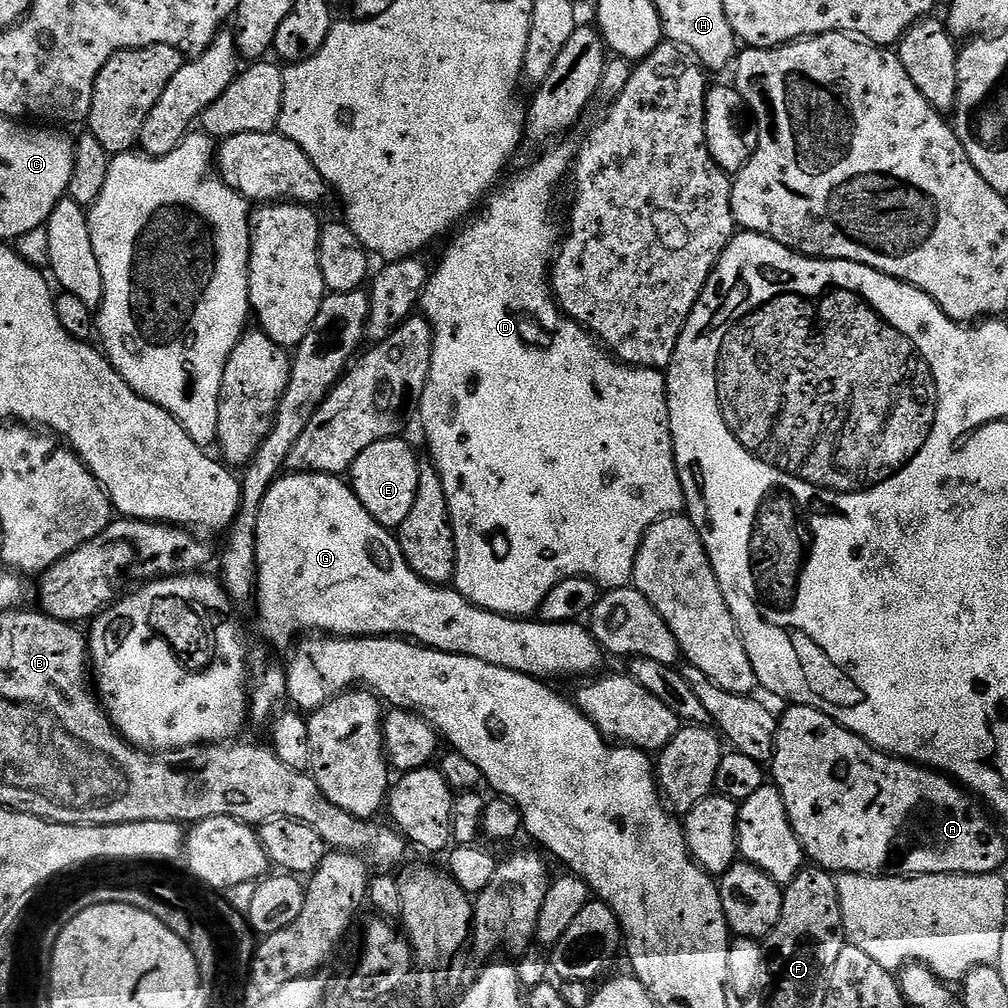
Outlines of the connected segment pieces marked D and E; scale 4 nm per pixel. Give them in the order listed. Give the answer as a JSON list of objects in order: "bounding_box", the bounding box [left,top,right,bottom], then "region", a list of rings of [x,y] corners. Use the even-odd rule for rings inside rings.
[{"bounding_box":[418,143,685,618],"region":[[[557,143],[557,148],[549,147],[544,157],[537,164],[529,166],[525,172],[520,172],[505,188],[500,188],[488,200],[488,205],[481,210],[476,216],[476,221],[449,246],[444,252],[444,257],[440,260],[437,268],[431,269],[428,285],[424,287],[424,295],[422,297],[422,315],[424,319],[432,323],[432,333],[434,334],[434,350],[432,351],[432,361],[430,362],[430,374],[428,381],[424,387],[424,393],[420,399],[420,407],[418,409],[418,420],[424,423],[424,436],[428,439],[428,452],[431,463],[435,464],[438,474],[442,478],[442,490],[446,490],[446,502],[450,510],[450,518],[452,519],[452,529],[454,530],[454,542],[456,543],[456,574],[454,577],[454,587],[456,591],[462,593],[467,600],[474,606],[490,610],[494,614],[502,614],[503,616],[515,616],[517,618],[528,618],[533,614],[539,613],[542,602],[546,598],[546,594],[550,594],[550,590],[554,590],[554,586],[558,586],[558,582],[562,582],[571,576],[586,576],[590,580],[596,581],[597,585],[603,586],[605,589],[627,588],[632,584],[632,575],[634,574],[634,562],[636,555],[640,549],[640,543],[644,540],[644,535],[648,533],[648,527],[661,516],[665,514],[680,514],[685,511],[684,491],[682,490],[682,482],[678,478],[678,470],[676,469],[676,459],[674,458],[674,446],[672,445],[672,435],[670,434],[670,414],[668,413],[668,382],[663,371],[655,368],[636,368],[632,364],[621,364],[607,348],[601,346],[596,337],[576,323],[560,309],[560,305],[556,302],[556,297],[552,294],[552,281],[550,279],[550,269],[553,259],[558,251],[558,245],[562,240],[562,228],[556,225],[556,216],[552,213],[552,203],[556,200],[556,191],[560,188],[560,183],[564,180],[564,175],[569,175],[570,169],[574,164],[573,149],[568,149],[566,145]]]},{"bounding_box":[350,438,421,530],"region":[[[404,438],[374,442],[374,446],[366,446],[366,450],[358,454],[350,469],[350,483],[362,506],[366,506],[368,513],[382,527],[396,530],[402,522],[406,522],[410,509],[414,506],[414,498],[418,494],[420,465],[421,461],[416,460],[415,450]]]}]

